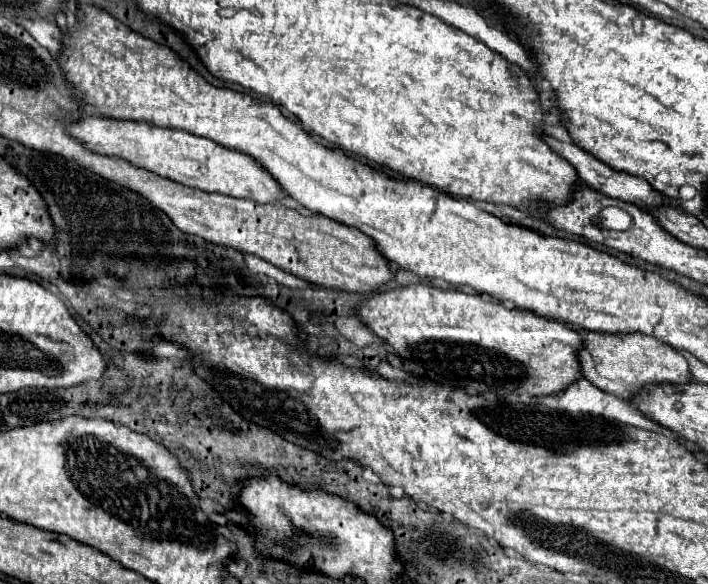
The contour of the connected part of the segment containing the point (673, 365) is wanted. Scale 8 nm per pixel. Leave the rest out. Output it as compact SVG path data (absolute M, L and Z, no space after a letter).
M578 331L584 339L584 347L580 349L580 365L584 377L596 385L598 389L616 395L618 399L632 401L644 387L652 383L672 383L672 385L686 385L692 381L688 361L666 343L642 335L630 333L628 337L608 335L608 333L592 333L592 331Z

